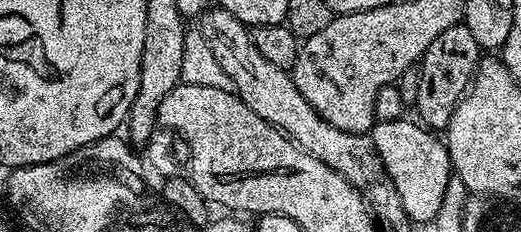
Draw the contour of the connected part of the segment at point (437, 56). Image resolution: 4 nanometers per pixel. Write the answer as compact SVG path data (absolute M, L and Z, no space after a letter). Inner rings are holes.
M462 22L444 30L440 38L436 38L432 46L428 46L428 50L422 55L417 65L419 92L414 100L416 109L418 108L417 119L427 129L445 129L447 122L450 121L450 115L454 112L454 107L458 105L463 92L469 88L470 81L474 78L474 70L478 66L479 59L480 49L476 38L472 38L472 30L468 30Z

